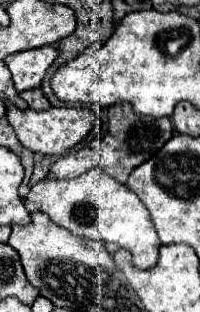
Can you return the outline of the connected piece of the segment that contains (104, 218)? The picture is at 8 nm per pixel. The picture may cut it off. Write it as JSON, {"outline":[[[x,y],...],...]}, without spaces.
{"outline":[[[91,168],[73,180],[41,180],[31,188],[27,200],[39,202],[39,210],[47,214],[51,222],[67,228],[79,238],[97,238],[127,248],[133,256],[133,266],[139,270],[151,268],[157,262],[161,242],[153,230],[149,212],[125,184],[111,178],[101,168]]]}

